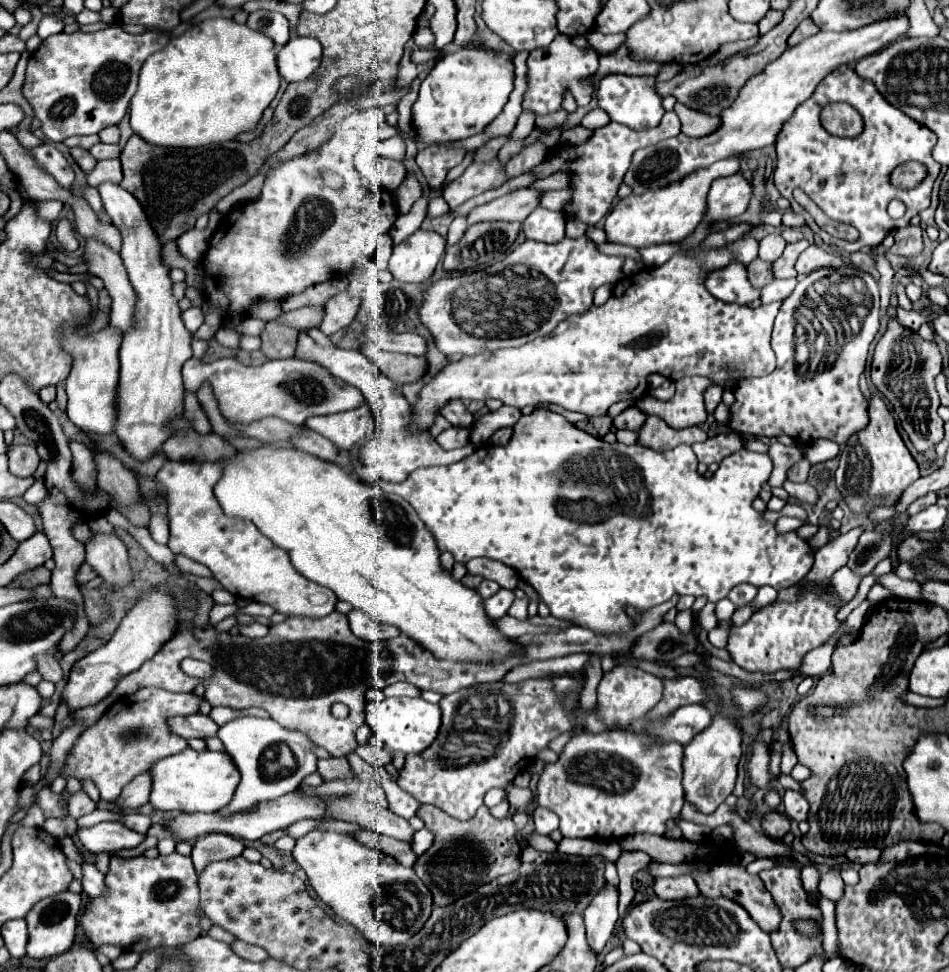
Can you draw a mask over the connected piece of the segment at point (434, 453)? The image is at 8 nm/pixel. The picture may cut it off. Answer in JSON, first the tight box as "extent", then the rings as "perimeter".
{"extent":[295,328,475,482],"perimeter":[[[319,328],[303,330],[299,334],[295,356],[301,360],[311,360],[311,362],[325,366],[333,376],[359,388],[361,394],[367,398],[375,416],[375,432],[365,442],[351,448],[353,470],[359,478],[367,482],[381,482],[381,480],[403,482],[415,468],[451,464],[475,452],[473,444],[447,452],[439,448],[439,444],[435,444],[435,438],[431,436],[431,432],[417,432],[417,434],[411,432],[409,430],[411,428],[411,404],[395,388],[395,384],[385,374],[381,374],[381,370],[371,360],[367,360],[359,350],[343,350],[343,348],[333,346],[331,340]]]}

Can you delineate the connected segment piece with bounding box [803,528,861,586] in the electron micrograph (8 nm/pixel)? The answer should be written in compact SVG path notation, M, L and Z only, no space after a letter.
M855 528L847 534L841 534L837 540L817 548L815 550L815 564L813 564L811 572L803 578L803 582L815 580L817 586L827 586L823 582L827 582L835 570L839 570L841 566L847 564L847 556L851 554L851 548L855 548L859 536L861 536L861 528Z

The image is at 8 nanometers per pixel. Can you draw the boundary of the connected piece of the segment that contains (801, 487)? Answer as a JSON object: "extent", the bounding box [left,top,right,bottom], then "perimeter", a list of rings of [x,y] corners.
{"extent":[783,480,819,504],"perimeter":[[[786,480],[783,484],[783,488],[789,495],[798,499],[801,503],[815,504],[819,499],[817,491],[807,482],[793,483]]]}

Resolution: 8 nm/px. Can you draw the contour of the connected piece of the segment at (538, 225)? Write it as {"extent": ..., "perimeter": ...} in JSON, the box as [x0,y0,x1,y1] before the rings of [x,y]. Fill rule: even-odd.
{"extent":[523,208,565,244],"perimeter":[[[535,208],[527,220],[523,220],[523,232],[529,240],[555,244],[565,238],[565,218],[561,212]]]}

